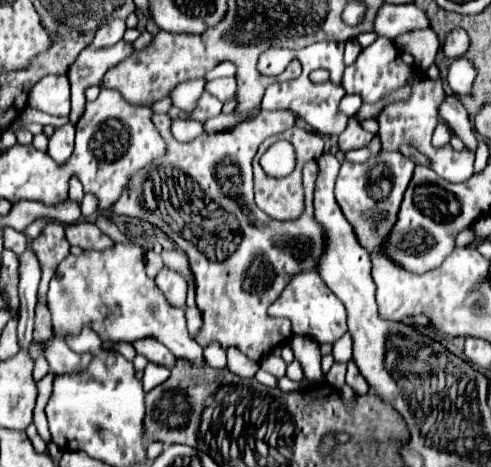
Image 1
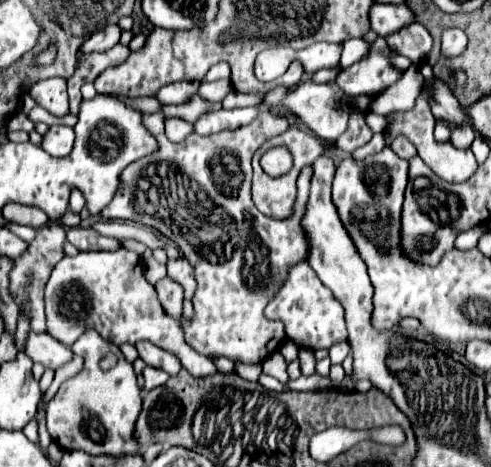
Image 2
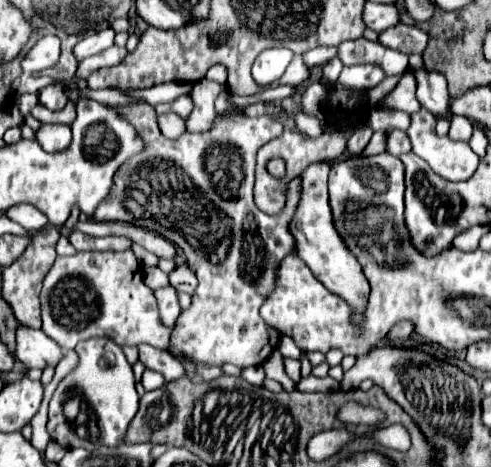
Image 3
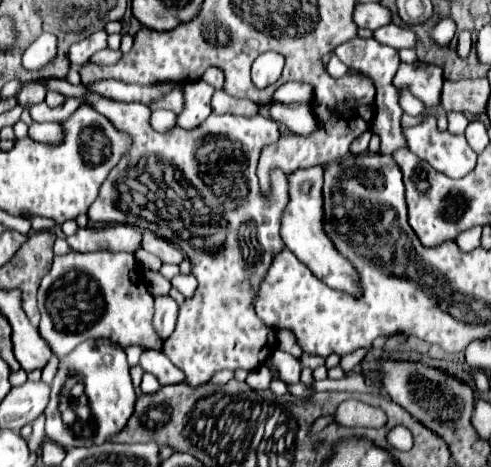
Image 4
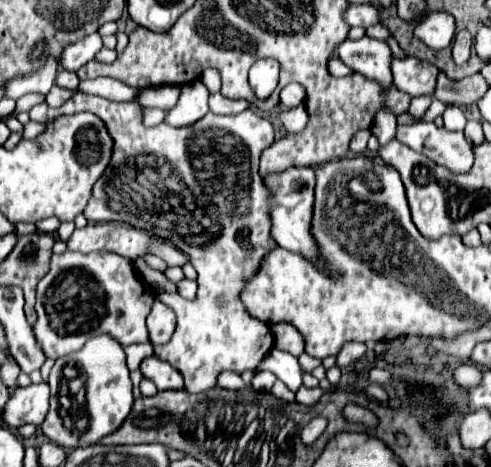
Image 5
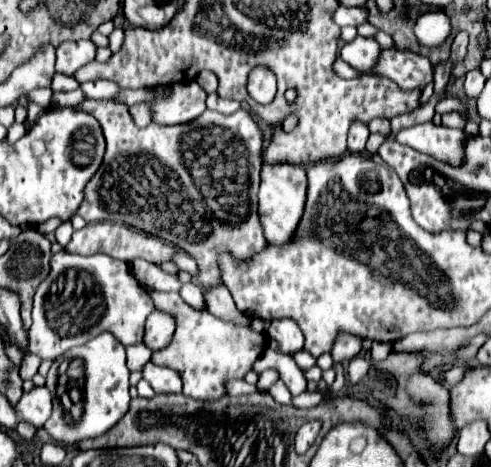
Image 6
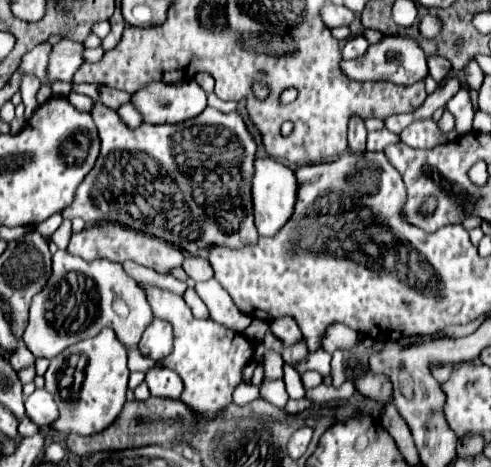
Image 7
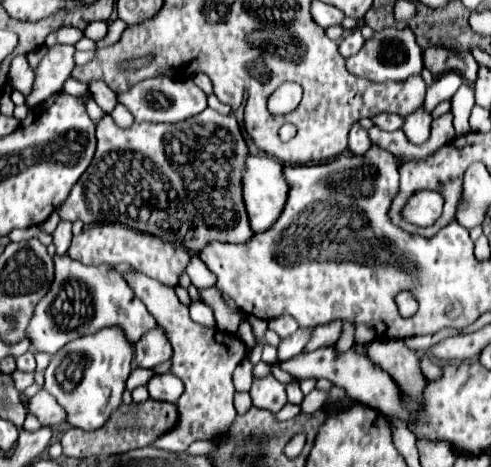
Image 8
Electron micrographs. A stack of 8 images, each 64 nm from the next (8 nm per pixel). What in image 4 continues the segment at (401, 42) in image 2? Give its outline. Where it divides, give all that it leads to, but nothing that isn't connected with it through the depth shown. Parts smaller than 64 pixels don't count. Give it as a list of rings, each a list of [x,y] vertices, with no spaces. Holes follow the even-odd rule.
[[[388,24],[388,26],[374,30],[372,36],[378,42],[384,42],[384,44],[394,46],[394,48],[414,48],[414,44],[416,44],[416,34],[412,30],[398,28],[394,24]]]

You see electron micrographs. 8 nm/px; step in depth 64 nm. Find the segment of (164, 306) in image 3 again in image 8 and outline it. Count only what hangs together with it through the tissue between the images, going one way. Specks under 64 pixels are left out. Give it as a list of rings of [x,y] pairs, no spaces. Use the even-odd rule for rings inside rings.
[[[158,326],[150,332],[146,332],[136,344],[134,344],[134,364],[138,368],[154,368],[156,364],[162,364],[164,360],[170,360],[172,348],[164,336],[164,330]]]

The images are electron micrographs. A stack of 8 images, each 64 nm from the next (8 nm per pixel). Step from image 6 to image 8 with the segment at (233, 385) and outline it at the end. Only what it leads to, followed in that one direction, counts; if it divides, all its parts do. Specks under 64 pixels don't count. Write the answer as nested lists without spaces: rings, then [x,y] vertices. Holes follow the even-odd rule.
[[[242,392],[242,394],[236,394],[234,396],[234,408],[236,408],[236,412],[240,416],[246,414],[250,410],[250,406],[252,406],[252,400],[250,400],[250,394],[248,392]]]

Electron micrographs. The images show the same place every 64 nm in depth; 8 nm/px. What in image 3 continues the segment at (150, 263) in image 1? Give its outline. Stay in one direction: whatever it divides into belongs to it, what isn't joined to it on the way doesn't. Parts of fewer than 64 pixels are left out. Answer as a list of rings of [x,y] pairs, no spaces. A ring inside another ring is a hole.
[[[158,266],[146,270],[146,284],[148,284],[148,288],[152,288],[152,290],[158,290],[158,288],[166,288],[166,286],[170,286],[168,276],[166,276]]]

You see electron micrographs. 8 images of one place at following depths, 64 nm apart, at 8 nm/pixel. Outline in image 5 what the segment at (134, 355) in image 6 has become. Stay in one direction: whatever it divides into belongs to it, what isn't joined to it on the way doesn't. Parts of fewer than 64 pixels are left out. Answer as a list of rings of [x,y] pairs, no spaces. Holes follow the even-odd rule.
[[[132,344],[124,348],[126,356],[128,356],[128,368],[130,370],[138,370],[140,362],[148,356],[152,356],[152,344]]]

